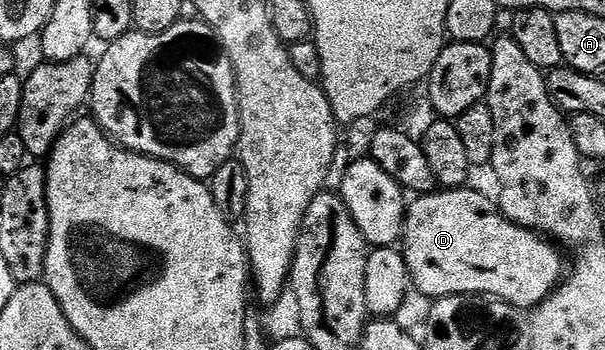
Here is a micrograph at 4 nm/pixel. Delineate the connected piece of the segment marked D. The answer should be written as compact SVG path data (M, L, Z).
M471 188L424 193L416 196L412 205L410 202L406 206L401 252L409 267L414 292L424 293L430 299L474 293L481 297L495 297L520 311L534 310L565 276L565 261L563 265L560 250L546 236L512 223L492 198L490 201L485 194Z

